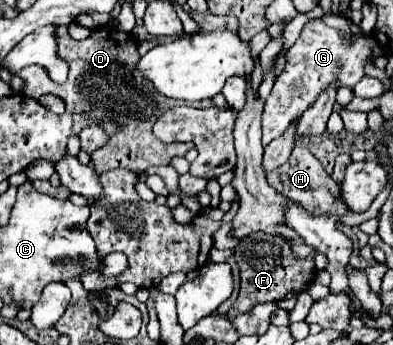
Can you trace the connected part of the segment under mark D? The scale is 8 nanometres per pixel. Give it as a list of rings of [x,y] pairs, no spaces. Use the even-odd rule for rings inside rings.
[[[58,25],[56,41],[60,58],[70,64],[70,74],[64,86],[54,84],[42,66],[22,68],[16,74],[24,80],[22,92],[30,98],[38,100],[44,94],[54,94],[66,102],[66,112],[86,112],[88,118],[112,118],[114,122],[118,122],[120,130],[112,134],[112,140],[106,144],[106,148],[92,152],[96,174],[102,174],[112,168],[144,172],[150,166],[168,166],[172,158],[186,154],[190,144],[174,144],[174,148],[170,148],[170,144],[160,142],[152,134],[152,124],[156,122],[158,114],[172,108],[174,100],[160,96],[154,90],[152,82],[146,80],[136,68],[140,54],[136,46],[138,42],[132,34],[118,28],[96,28],[88,38],[74,40],[66,25]]]

